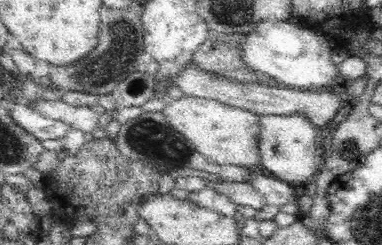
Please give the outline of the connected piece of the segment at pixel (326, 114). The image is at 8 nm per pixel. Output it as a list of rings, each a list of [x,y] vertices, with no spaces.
[[[190,61],[174,78],[176,86],[186,96],[197,96],[230,105],[234,108],[241,108],[245,111],[252,111],[258,115],[280,115],[290,116],[302,112],[314,127],[319,130],[334,118],[335,114],[342,110],[345,99],[341,92],[331,91],[320,93],[316,91],[299,91],[288,87],[263,85],[260,83],[242,83],[218,73],[210,73]]]

